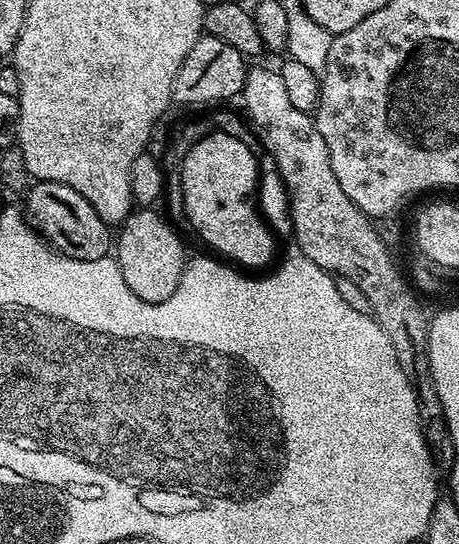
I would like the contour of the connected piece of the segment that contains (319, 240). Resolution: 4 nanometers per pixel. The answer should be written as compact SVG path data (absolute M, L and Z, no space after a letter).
M252 68L247 69L246 75L244 77L244 90L242 93L242 101L244 100L244 112L243 115L246 117L247 123L251 125L252 131L256 133L257 138L260 140L263 151L267 155L272 157L274 163L276 163L276 169L280 172L281 178L284 180L285 190L288 192L289 200L289 210L292 216L293 222L293 232L292 236L298 247L299 255L310 258L310 262L314 262L322 270L332 273L333 277L339 278L345 276L350 278L350 282L355 282L356 285L362 289L362 294L366 294L366 298L370 298L372 303L372 316L374 317L380 328L388 335L390 342L394 346L394 350L399 355L401 361L406 365L407 371L411 373L414 380L414 387L418 393L418 399L420 402L421 409L434 412L434 414L440 412L440 399L436 396L436 388L432 384L432 377L429 375L428 370L428 326L430 323L429 313L424 313L424 308L420 305L420 300L415 296L417 293L414 291L413 285L409 283L402 273L396 269L396 264L392 261L393 253L389 248L382 242L382 238L378 233L376 233L375 223L365 214L365 212L358 206L354 206L354 202L350 198L346 198L346 190L342 190L342 186L338 183L338 178L334 178L334 170L330 166L330 150L326 150L326 138L322 138L322 134L318 134L318 126L316 125L315 119L309 113L299 112L294 110L294 106L290 102L290 97L286 95L286 90L284 89L282 78L280 77L279 71L273 70L272 72L268 68Z

